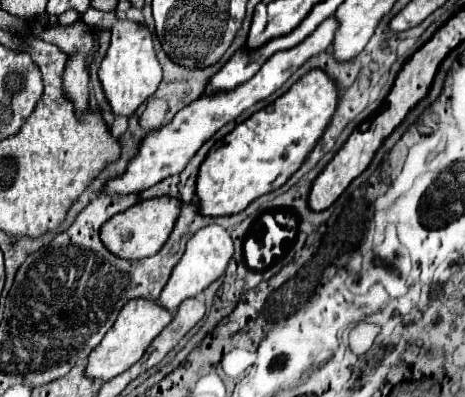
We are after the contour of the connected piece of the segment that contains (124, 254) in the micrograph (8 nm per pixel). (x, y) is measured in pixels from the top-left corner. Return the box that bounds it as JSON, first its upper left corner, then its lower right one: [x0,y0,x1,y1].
[100,197,180,259]

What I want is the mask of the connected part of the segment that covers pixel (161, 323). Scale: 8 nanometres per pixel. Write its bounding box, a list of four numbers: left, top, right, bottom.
[86,297,172,381]

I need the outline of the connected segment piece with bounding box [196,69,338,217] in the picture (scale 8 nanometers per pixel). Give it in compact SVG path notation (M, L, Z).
M320 69L306 73L272 105L256 111L206 155L196 177L196 205L204 217L234 215L254 199L282 187L314 149L338 103L338 87Z

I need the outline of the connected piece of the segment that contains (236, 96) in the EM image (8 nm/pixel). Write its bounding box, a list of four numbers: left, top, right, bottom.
[100,17,334,197]

